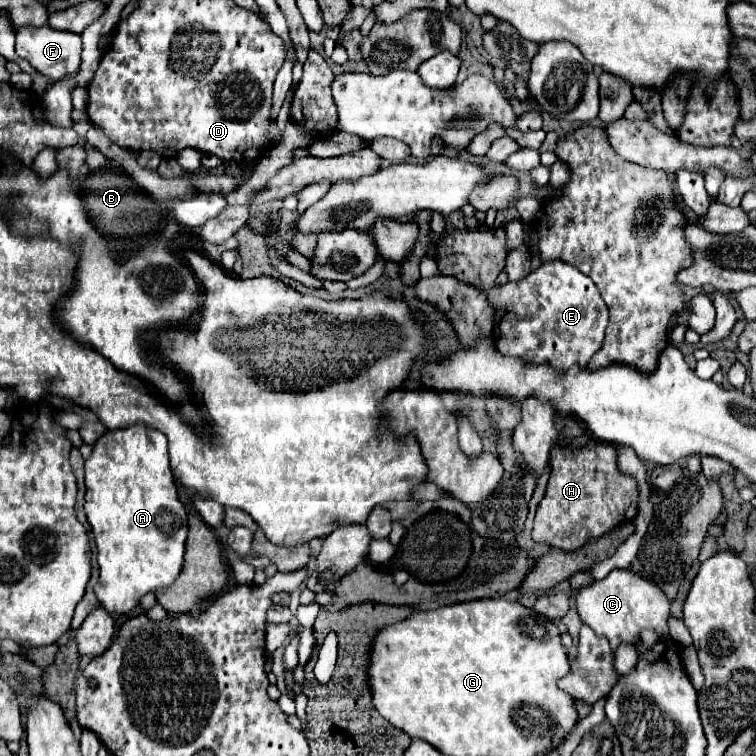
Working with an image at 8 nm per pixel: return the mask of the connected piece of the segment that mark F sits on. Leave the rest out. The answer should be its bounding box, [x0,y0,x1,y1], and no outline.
[16,25,82,81]

